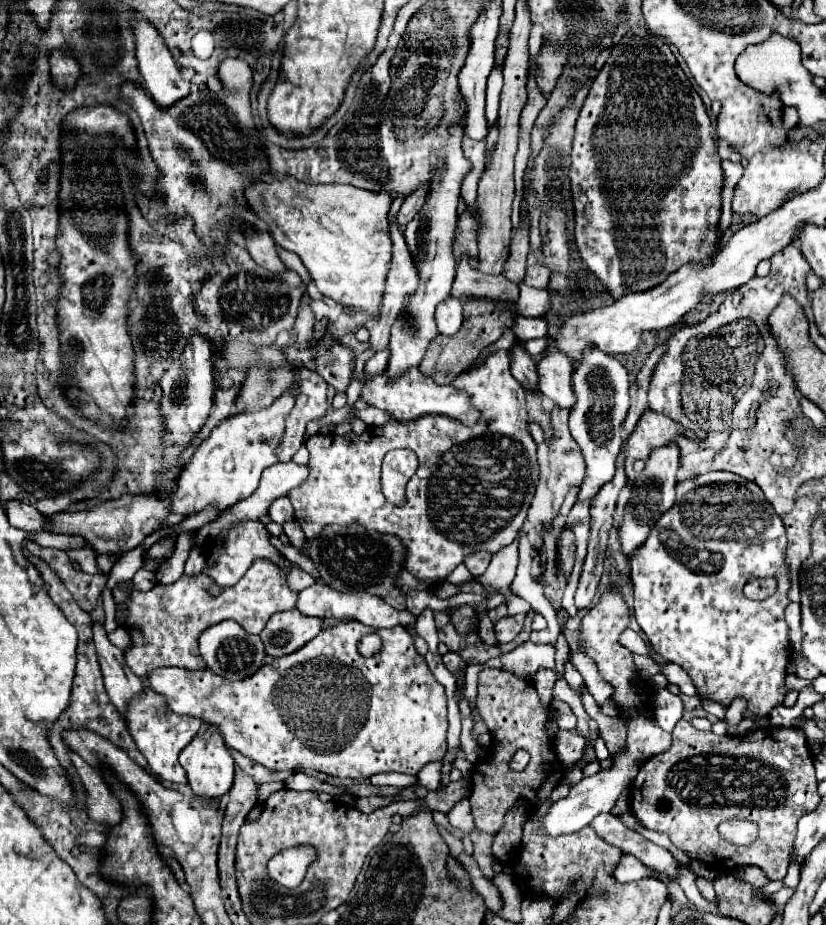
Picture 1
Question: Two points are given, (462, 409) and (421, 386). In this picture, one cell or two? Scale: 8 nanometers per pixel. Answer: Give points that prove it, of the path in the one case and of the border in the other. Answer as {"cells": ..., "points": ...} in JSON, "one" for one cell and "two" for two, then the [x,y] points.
{"cells":"one","points":[[451,404]]}

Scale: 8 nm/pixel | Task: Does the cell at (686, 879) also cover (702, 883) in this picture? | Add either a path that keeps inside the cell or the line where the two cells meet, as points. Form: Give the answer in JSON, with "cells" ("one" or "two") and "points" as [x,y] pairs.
{"cells":"two","points":[[696,875],[696,886],[698,886],[700,894],[702,894],[702,896],[706,900],[711,901],[713,905]]}

